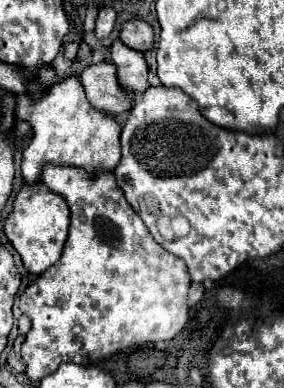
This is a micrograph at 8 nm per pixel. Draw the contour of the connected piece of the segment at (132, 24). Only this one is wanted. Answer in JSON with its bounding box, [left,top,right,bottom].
[119,18,153,54]

